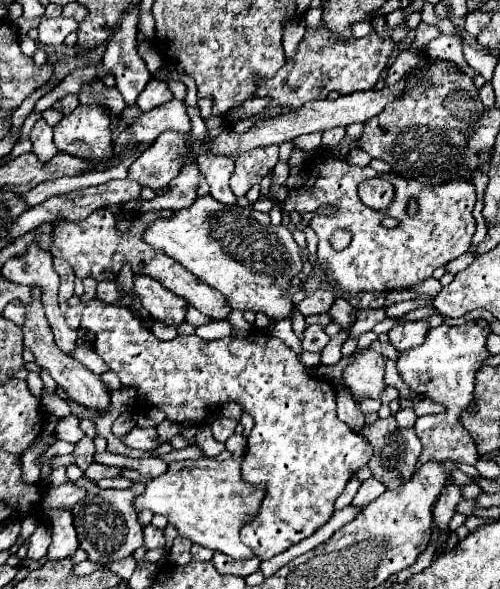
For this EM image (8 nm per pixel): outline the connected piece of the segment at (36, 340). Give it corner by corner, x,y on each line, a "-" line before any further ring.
32,291
32,303
26,307
28,311
28,319
22,327
24,331
24,345
30,347
30,351
36,357
36,363
44,369
48,369
48,373
52,375
52,379
64,387
64,391
68,391
70,399
84,405
90,411
108,411
110,407
110,389
100,381
98,375
94,375
92,371
84,369
84,365
80,365
76,359
64,355
58,351
54,339
52,339
52,331
48,327
48,321
44,319
44,307
40,307
40,295
36,295
36,291

